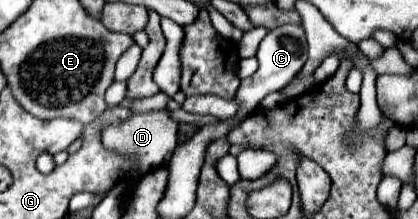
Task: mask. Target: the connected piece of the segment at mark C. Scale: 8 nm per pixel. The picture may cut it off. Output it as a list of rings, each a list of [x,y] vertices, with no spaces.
[[[286,24],[286,26],[280,26],[276,30],[270,30],[264,40],[260,42],[260,48],[258,48],[258,54],[256,54],[260,66],[256,70],[254,76],[250,78],[244,78],[240,88],[238,88],[238,94],[236,98],[242,102],[240,104],[240,114],[234,116],[234,120],[238,118],[244,118],[246,114],[250,114],[258,104],[260,100],[270,94],[270,92],[278,92],[282,90],[304,66],[306,58],[308,58],[308,46],[306,46],[306,36],[304,36],[304,30],[298,28],[298,26],[292,26],[292,24]]]

